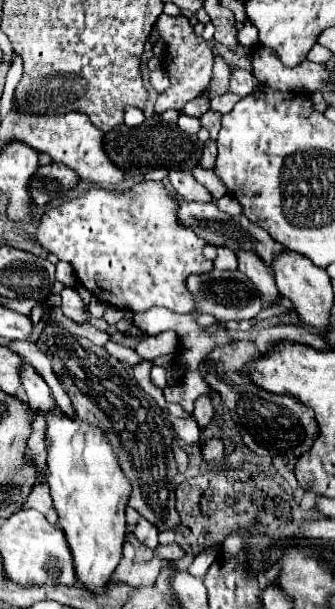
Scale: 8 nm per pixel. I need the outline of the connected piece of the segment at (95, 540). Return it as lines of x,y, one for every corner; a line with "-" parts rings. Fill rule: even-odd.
30,365
22,371
22,389
30,409
46,419
46,477
58,511
58,525
64,529
74,557
78,581
86,589
102,593
104,583
122,559
122,543
126,535
124,509
130,499
130,481
120,469
108,435
90,423
62,413
50,387

